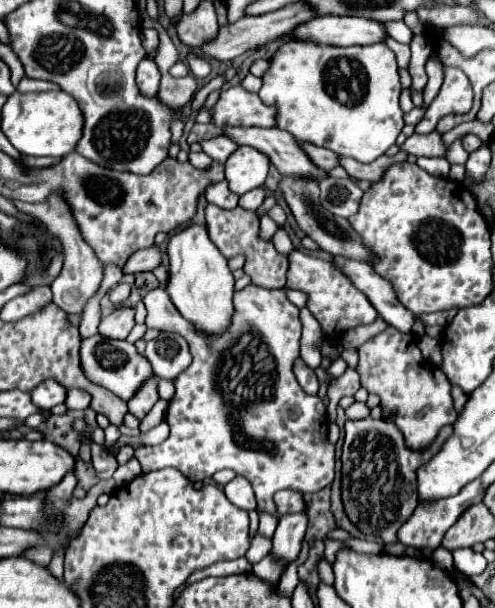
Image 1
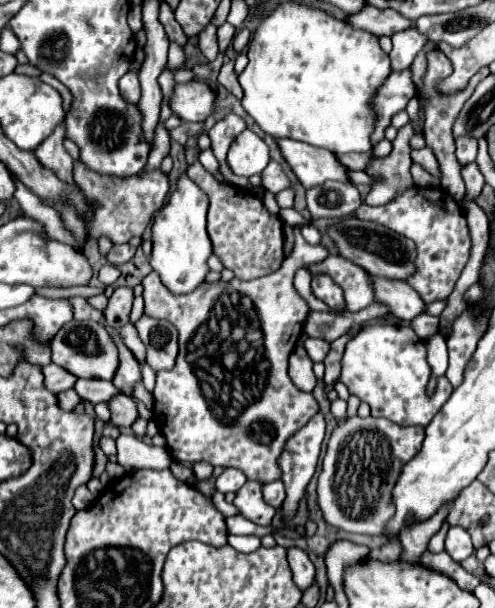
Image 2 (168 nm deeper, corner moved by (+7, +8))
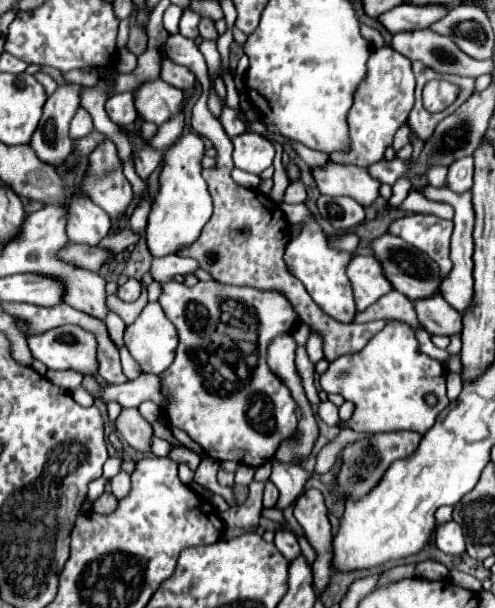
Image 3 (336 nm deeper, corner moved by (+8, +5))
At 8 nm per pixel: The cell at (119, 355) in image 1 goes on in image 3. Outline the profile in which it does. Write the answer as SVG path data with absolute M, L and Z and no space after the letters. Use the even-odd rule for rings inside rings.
M61 325L51 331L45 331L41 335L33 335L27 339L31 355L47 365L47 369L57 371L77 371L83 375L97 375L99 373L99 359L97 359L97 339L91 331L79 327L79 325Z

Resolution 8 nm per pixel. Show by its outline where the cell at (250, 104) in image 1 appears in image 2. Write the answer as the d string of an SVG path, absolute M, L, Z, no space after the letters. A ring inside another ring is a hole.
M200 80L176 84L168 100L172 114L178 116L182 122L204 122L214 112L214 104L214 92Z

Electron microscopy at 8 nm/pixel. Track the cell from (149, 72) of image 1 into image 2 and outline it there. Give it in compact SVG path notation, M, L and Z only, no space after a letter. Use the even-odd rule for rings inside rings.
M124 74L120 78L120 96L132 104L136 104L140 100L140 82L138 82L138 74Z

